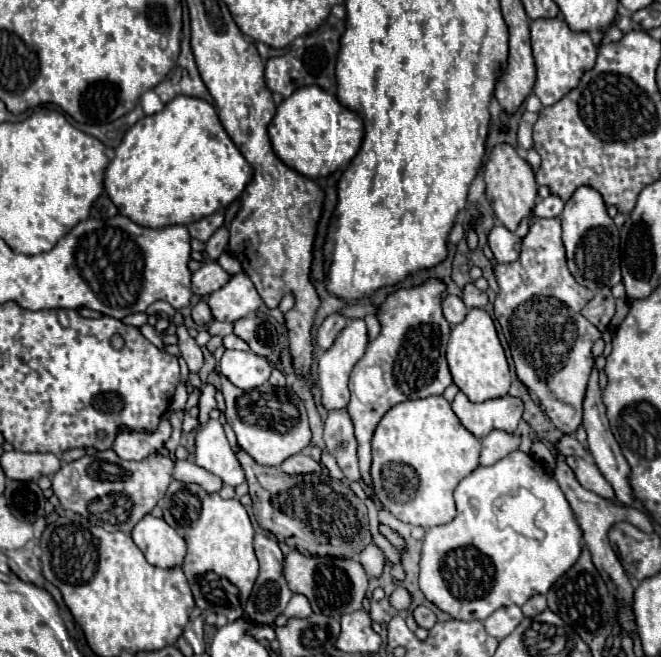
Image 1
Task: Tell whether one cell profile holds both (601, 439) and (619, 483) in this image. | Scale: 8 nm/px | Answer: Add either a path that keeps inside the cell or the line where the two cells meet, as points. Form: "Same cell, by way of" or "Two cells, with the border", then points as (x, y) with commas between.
Same cell, by way of (608, 470)

